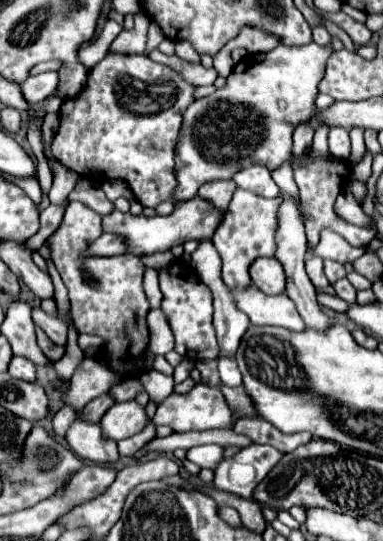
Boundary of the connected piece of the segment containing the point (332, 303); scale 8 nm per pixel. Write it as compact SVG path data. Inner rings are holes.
M323 291L317 293L317 301L319 301L320 306L327 307L327 309L332 309L339 313L345 313L347 307L351 307L347 301L339 299L337 295L327 295L327 293L323 293Z

